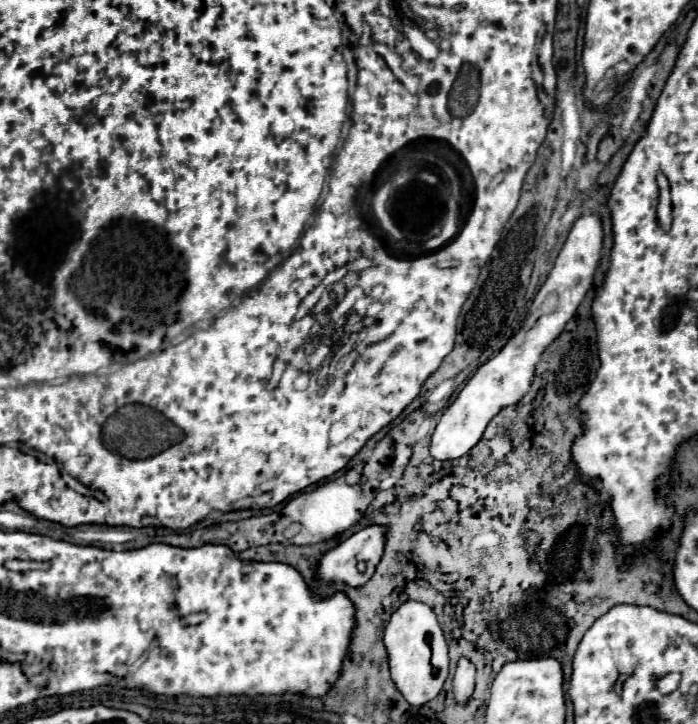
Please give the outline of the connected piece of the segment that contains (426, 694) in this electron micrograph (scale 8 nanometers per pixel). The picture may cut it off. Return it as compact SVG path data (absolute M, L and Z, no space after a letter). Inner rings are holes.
M421 601L403 603L389 621L387 629L387 651L391 663L391 677L401 691L401 695L411 705L429 703L443 687L449 675L449 657L447 641L437 623L433 609Z

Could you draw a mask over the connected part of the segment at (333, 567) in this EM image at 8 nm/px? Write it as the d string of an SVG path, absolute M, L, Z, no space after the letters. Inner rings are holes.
M369 525L357 533L353 533L349 539L345 539L343 543L339 543L335 549L327 551L323 555L323 559L319 561L319 571L317 571L317 579L319 583L327 583L327 581L341 581L347 583L351 587L361 587L363 583L367 583L371 579L371 575L375 573L383 551L385 551L385 539L387 539L387 527L385 525ZM365 561L367 569L365 573L361 573L357 569L357 563Z

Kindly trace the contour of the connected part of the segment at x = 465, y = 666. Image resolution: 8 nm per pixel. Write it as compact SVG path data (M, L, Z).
M461 659L453 675L453 697L455 703L465 705L475 691L475 665L469 659Z

